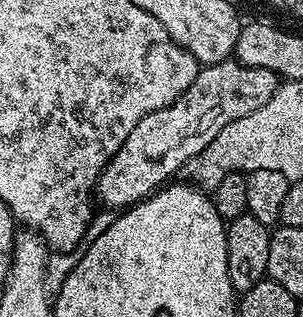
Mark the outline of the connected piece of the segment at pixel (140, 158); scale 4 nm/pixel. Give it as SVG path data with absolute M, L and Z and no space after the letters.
M229 58L221 64L209 64L201 67L200 73L186 86L186 90L170 106L162 106L162 110L154 110L154 114L146 114L134 130L130 130L126 142L110 158L108 165L102 170L99 182L96 183L95 195L105 209L127 210L139 204L147 196L151 196L157 188L169 183L176 171L183 169L222 130L222 126L230 126L230 122L238 122L238 118L246 118L246 114L254 114L270 98L274 98L278 87L278 77L270 70L262 70L258 66L246 66Z

